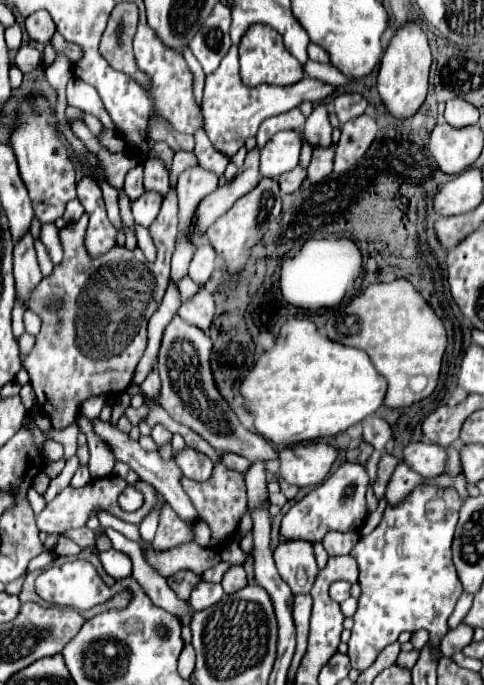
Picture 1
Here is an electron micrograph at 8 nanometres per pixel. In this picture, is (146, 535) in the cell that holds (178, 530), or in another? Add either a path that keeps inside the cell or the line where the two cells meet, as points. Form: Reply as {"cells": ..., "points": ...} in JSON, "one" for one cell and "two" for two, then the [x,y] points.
{"cells":"two","points":[[152,543],[158,528],[160,514],[159,508]]}

